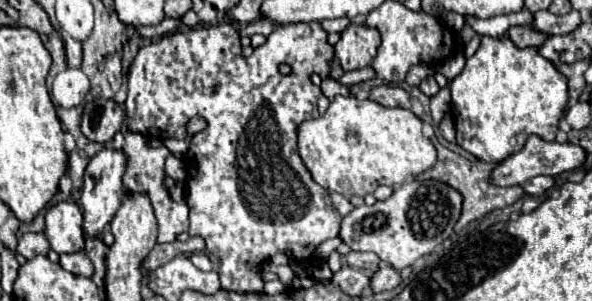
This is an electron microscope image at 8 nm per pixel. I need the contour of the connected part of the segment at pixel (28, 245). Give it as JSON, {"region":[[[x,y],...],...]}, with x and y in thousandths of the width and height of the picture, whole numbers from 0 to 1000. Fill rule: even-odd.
{"region":[[[46,774],[32,794],[29,814],[29,841],[35,841],[42,860],[56,860],[63,847],[79,847],[83,841],[83,801],[76,794],[76,781],[63,781],[63,774]]]}

